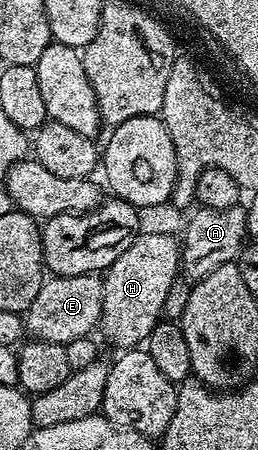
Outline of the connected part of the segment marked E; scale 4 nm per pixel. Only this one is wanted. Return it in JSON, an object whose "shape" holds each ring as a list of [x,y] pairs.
{"shape":[[[86,273],[85,275],[77,275],[76,277],[57,277],[48,276],[44,280],[41,291],[37,291],[37,299],[33,299],[33,303],[27,308],[25,314],[25,329],[34,340],[48,341],[49,343],[57,343],[65,345],[73,339],[81,339],[88,336],[92,331],[91,328],[100,324],[103,315],[103,277]]]}

